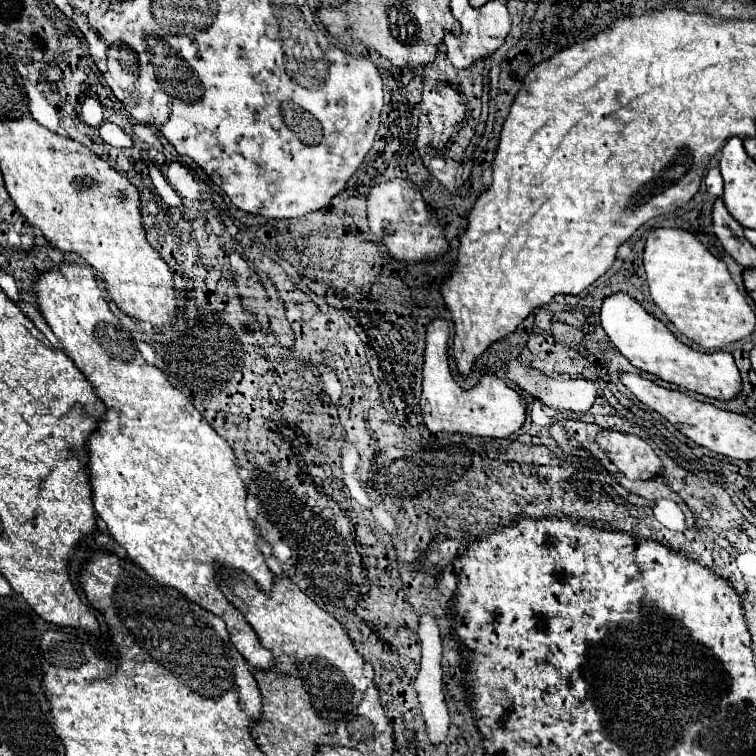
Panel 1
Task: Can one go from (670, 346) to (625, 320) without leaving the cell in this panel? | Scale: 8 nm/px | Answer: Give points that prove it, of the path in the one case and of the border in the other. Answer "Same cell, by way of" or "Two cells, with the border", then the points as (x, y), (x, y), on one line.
Same cell, by way of (646, 341)

